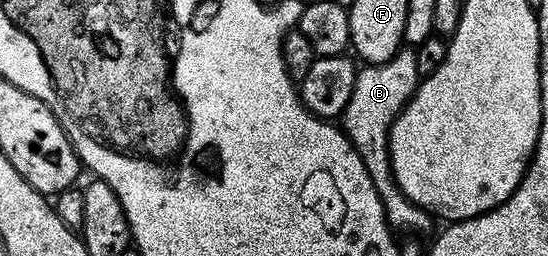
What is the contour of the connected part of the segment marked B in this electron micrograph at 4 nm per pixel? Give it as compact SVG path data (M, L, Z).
M408 45L401 46L390 61L364 65L357 70L354 93L350 93L350 101L346 101L342 116L344 136L355 145L358 157L362 157L362 165L366 165L366 173L370 173L370 181L374 181L374 189L382 201L389 227L393 232L400 234L401 231L404 237L415 236L415 231L428 231L434 222L433 216L417 203L410 202L406 193L402 193L398 181L394 181L388 148L390 129L400 111L411 101L421 78L415 50Z

